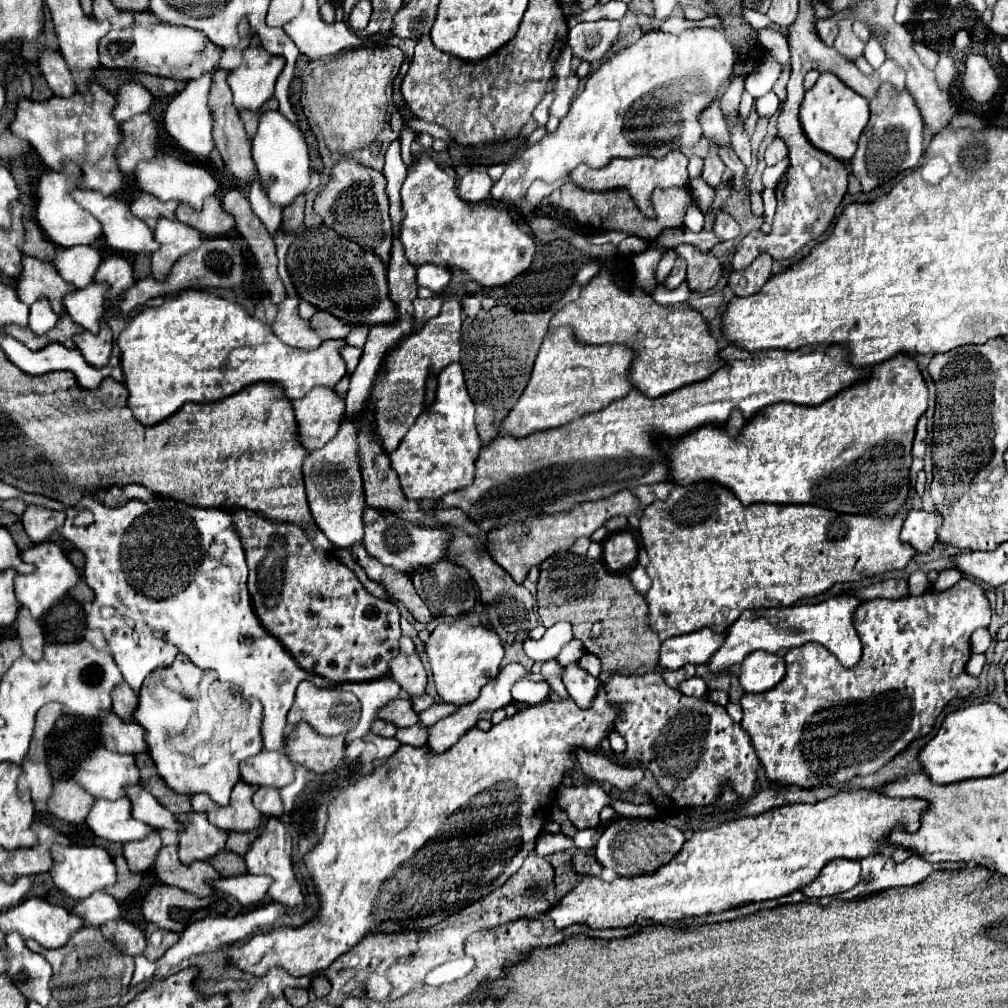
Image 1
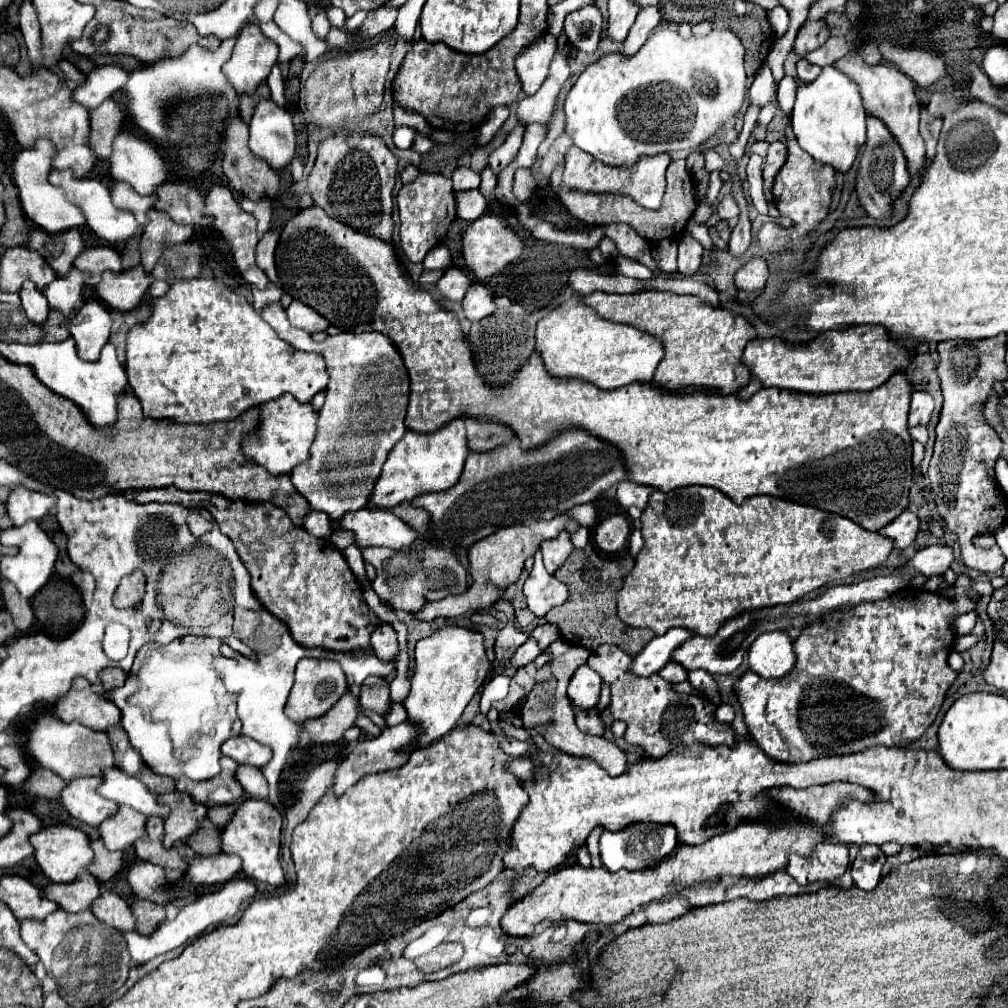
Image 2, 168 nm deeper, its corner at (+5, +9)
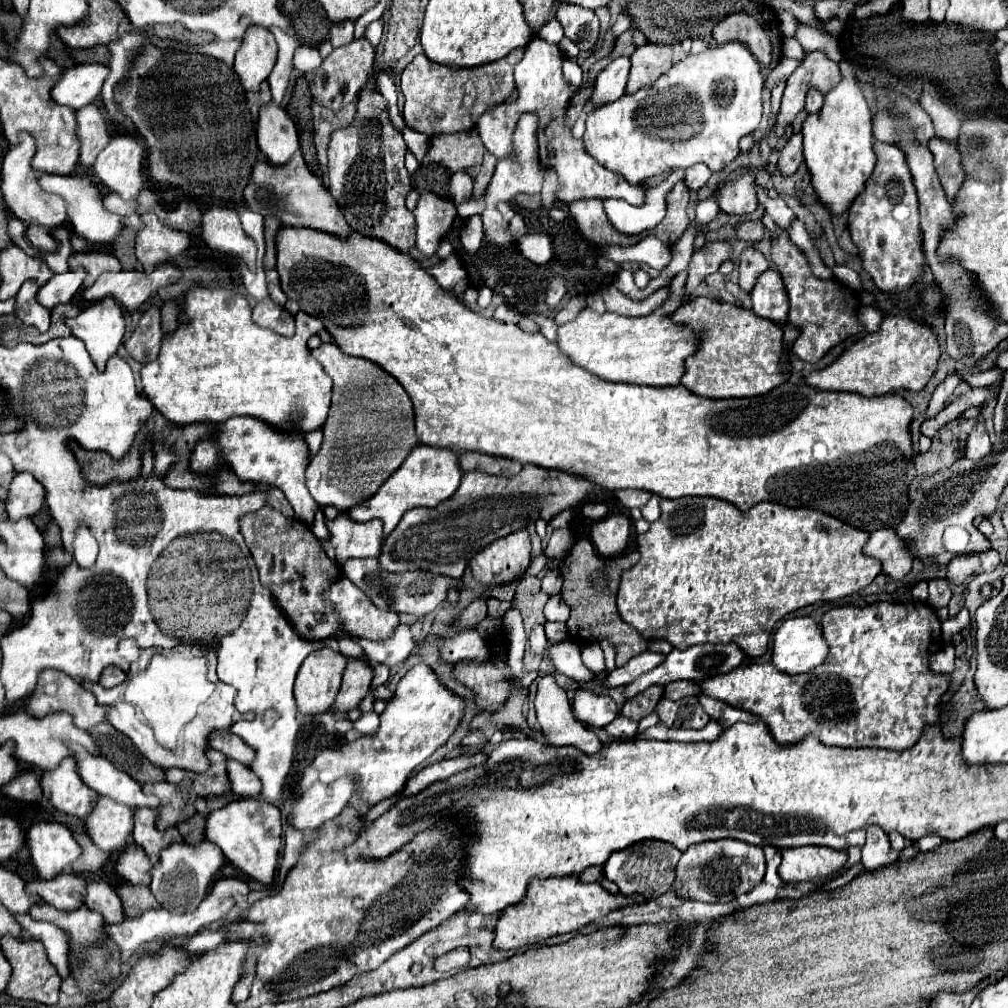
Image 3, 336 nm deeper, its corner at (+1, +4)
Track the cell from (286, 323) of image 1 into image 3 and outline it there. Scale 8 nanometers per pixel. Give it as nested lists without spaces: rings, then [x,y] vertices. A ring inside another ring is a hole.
[[[323,343],[321,347],[311,349],[311,355],[323,365],[325,373],[333,379],[333,401],[329,417],[323,425],[321,449],[307,467],[305,483],[309,493],[321,507],[333,505],[341,513],[347,513],[351,507],[367,501],[389,479],[389,475],[399,469],[409,451],[419,443],[413,423],[413,405],[407,391],[393,375],[389,375],[373,361],[343,353],[337,343]]]

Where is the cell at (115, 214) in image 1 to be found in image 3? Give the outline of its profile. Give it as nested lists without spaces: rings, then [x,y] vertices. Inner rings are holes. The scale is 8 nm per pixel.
[[[41,175],[39,183],[45,191],[57,193],[65,199],[67,211],[69,211],[69,221],[71,221],[75,233],[81,235],[83,239],[87,239],[91,243],[111,243],[121,233],[123,217],[113,215],[103,207],[103,197],[93,181],[89,181],[85,177],[77,177],[77,175],[67,175],[67,177],[65,175]]]

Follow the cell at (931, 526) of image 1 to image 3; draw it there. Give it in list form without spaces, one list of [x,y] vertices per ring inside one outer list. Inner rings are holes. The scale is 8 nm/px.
[[[895,529],[873,531],[873,533],[869,535],[867,545],[865,545],[865,553],[867,553],[869,557],[879,559],[879,561],[883,563],[883,571],[885,571],[887,575],[891,575],[893,579],[903,579],[903,577],[909,573],[911,565],[913,565],[913,551],[909,551],[909,543],[907,543],[905,539],[901,539]]]

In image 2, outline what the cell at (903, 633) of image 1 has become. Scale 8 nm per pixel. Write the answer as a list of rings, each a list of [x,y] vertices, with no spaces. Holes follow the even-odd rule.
[[[957,576],[955,600],[923,588],[905,588],[885,600],[863,602],[829,612],[823,616],[821,628],[805,628],[795,640],[797,664],[791,674],[765,680],[757,678],[753,672],[745,672],[733,684],[733,690],[755,744],[779,762],[797,764],[821,756],[853,754],[873,746],[907,746],[919,740],[933,724],[945,692],[957,678],[957,672],[947,664],[947,658],[955,640],[955,634],[951,638],[953,618],[975,608],[975,602],[965,594],[967,588],[971,588],[971,578]]]

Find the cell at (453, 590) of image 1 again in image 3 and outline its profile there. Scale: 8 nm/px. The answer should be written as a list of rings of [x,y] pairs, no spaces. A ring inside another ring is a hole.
[[[349,559],[343,563],[343,575],[349,577],[379,609],[389,609],[395,613],[403,613],[415,619],[421,619],[429,613],[433,613],[449,593],[449,587],[455,587],[457,591],[463,589],[461,579],[451,579],[447,575],[435,575],[431,571],[403,571],[403,573],[391,573],[383,571],[377,563],[377,559]]]

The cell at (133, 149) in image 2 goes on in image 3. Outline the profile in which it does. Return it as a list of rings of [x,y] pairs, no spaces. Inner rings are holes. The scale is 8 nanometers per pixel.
[[[119,135],[109,141],[109,145],[97,157],[93,169],[95,175],[111,191],[119,193],[121,199],[137,199],[145,185],[143,175],[145,147],[135,141],[135,137]]]

